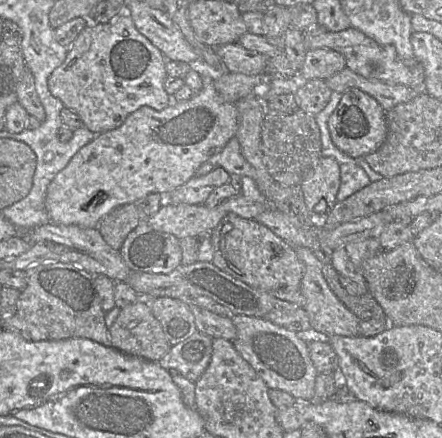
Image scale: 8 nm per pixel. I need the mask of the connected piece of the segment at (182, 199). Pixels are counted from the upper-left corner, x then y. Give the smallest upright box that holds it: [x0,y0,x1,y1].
[165,166,233,204]

